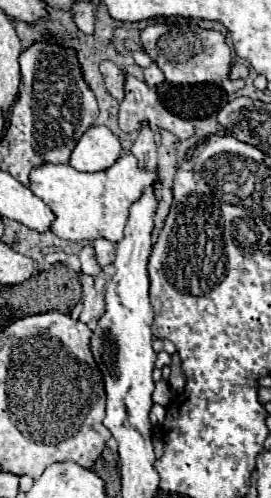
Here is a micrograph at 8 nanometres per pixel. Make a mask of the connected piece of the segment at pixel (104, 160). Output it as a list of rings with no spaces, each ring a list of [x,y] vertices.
[[[92,125],[76,143],[70,155],[70,165],[76,171],[104,171],[122,155],[118,137],[102,125]]]

